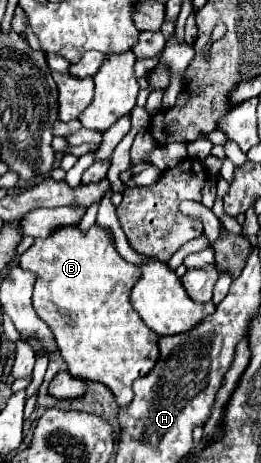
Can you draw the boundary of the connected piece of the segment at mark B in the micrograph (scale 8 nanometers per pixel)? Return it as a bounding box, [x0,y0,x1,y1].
[19,223,158,405]

